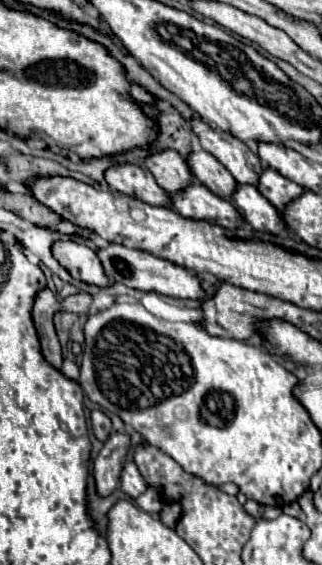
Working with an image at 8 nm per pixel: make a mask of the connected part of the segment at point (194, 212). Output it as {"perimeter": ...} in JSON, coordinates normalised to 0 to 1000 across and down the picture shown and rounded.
{"perimeter":[[[606,322],[581,329],[568,340],[531,347],[543,372],[599,389],[637,389],[693,404],[742,404],[755,396],[748,382],[736,382],[736,368],[699,350],[668,347],[643,329]]]}

